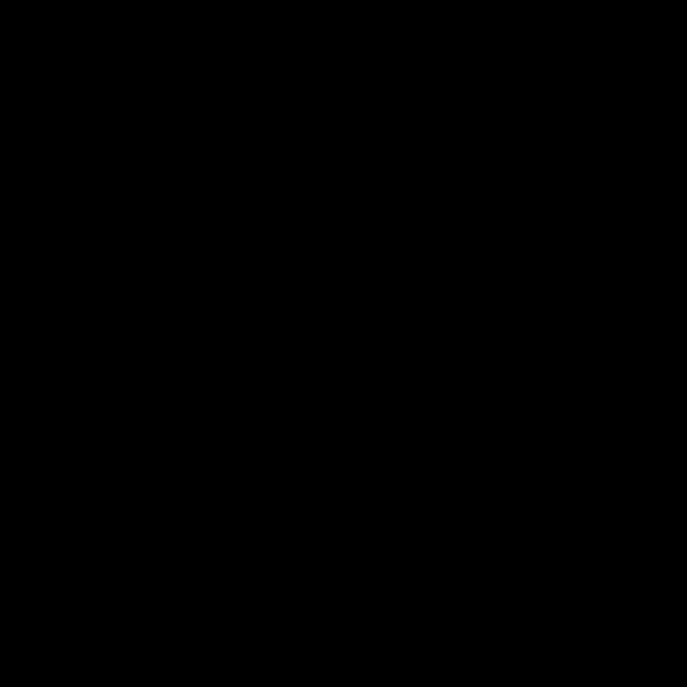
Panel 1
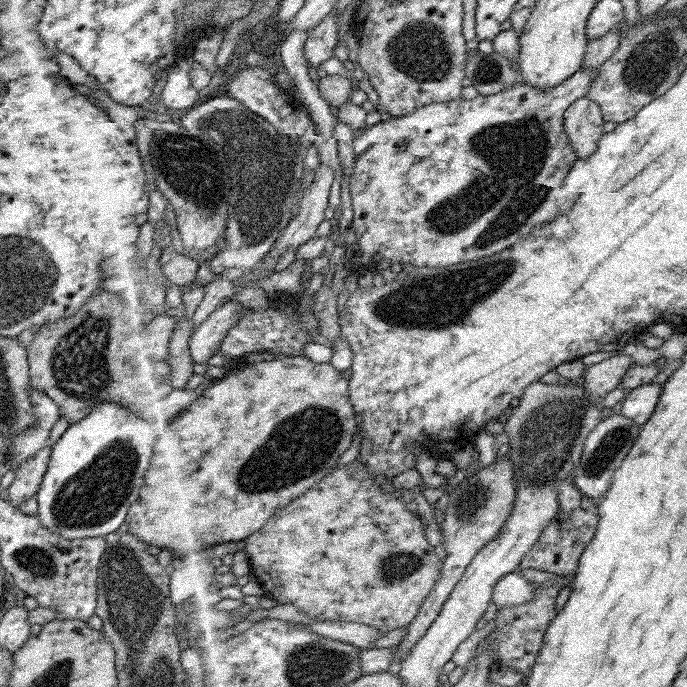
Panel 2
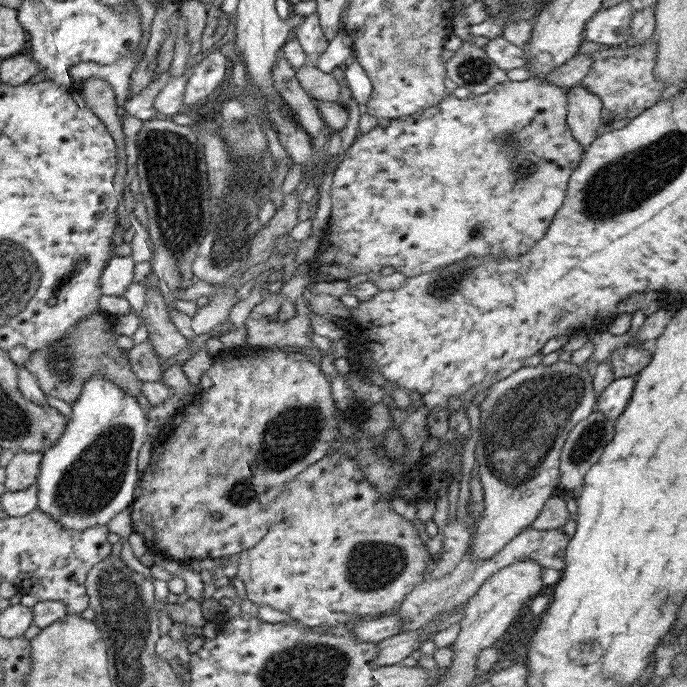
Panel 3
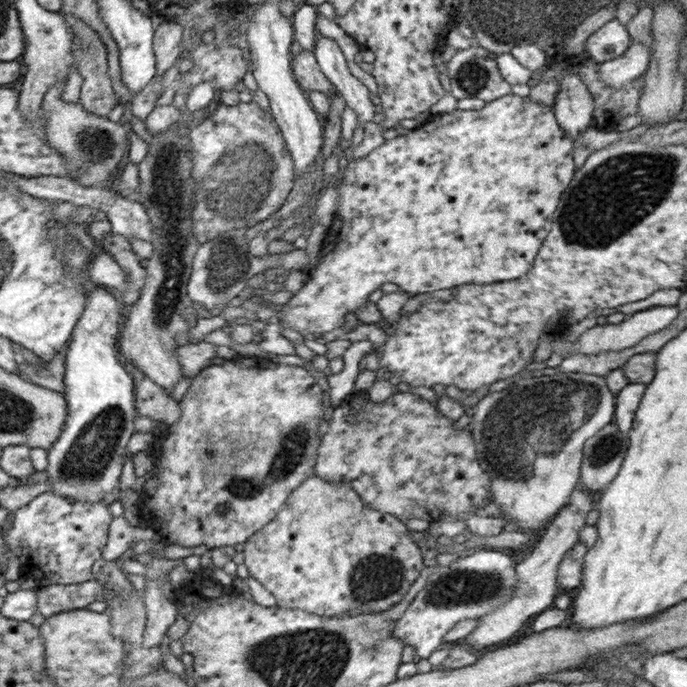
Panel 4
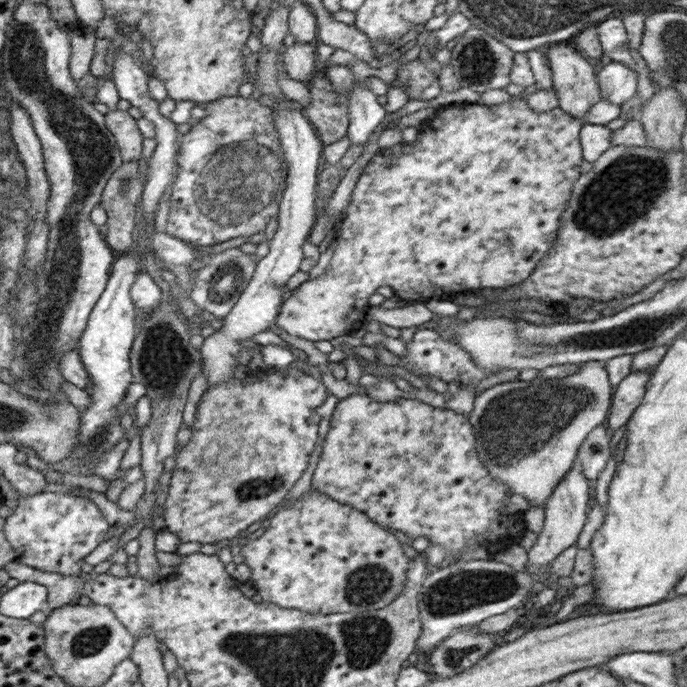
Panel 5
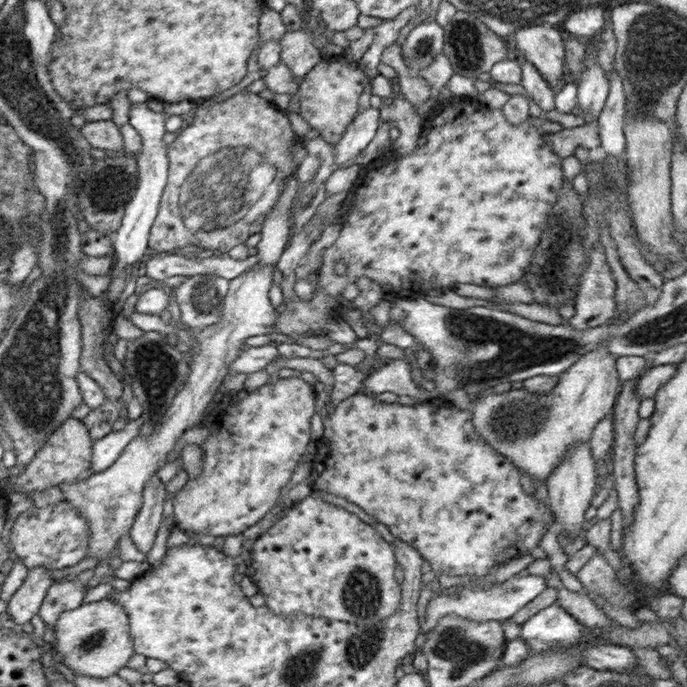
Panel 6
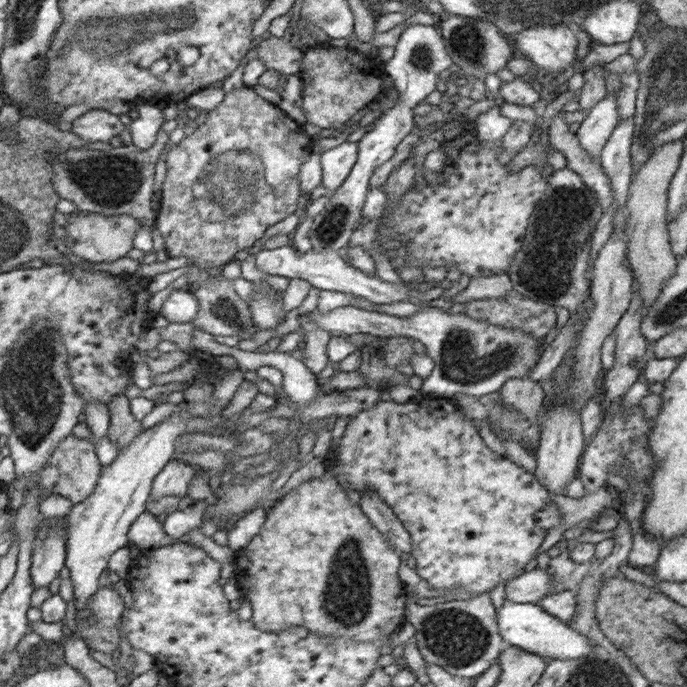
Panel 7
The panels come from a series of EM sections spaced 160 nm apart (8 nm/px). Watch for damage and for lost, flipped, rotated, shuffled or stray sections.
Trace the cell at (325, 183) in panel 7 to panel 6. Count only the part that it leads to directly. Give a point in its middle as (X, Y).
(364, 126)

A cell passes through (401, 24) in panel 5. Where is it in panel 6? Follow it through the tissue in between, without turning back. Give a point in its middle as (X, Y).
(387, 2)

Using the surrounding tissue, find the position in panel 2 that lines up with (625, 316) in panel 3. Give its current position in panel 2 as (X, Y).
(639, 326)

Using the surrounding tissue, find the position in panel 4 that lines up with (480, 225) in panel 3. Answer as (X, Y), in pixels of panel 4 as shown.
(476, 237)

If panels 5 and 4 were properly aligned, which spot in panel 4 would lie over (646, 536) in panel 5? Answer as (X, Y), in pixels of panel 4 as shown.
(657, 537)

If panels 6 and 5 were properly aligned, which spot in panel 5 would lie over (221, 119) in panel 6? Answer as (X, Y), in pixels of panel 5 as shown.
(224, 115)

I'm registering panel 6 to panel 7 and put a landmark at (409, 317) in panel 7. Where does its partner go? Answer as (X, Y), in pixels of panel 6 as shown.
(397, 317)

